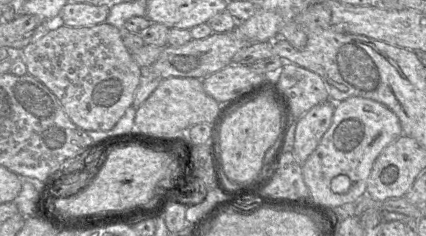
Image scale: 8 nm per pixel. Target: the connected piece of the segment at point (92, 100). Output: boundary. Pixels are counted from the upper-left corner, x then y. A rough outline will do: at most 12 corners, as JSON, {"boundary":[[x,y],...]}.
{"boundary":[[59,26],[20,52],[84,131],[112,129],[142,68],[121,30]]}

